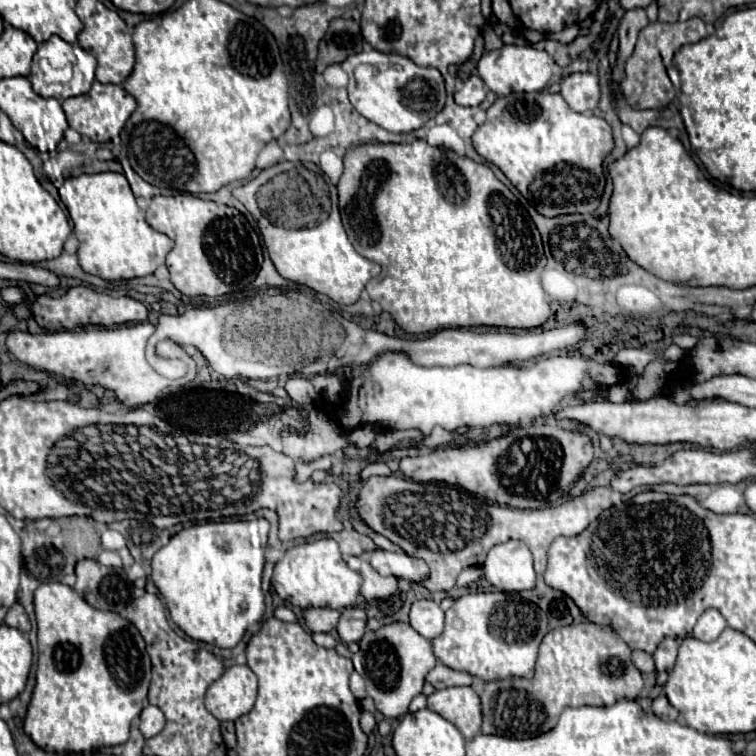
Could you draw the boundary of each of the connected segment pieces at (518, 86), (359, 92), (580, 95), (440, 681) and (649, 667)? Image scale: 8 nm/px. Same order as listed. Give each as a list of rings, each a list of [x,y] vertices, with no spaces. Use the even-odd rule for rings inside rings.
[[[529,44],[524,45],[503,45],[497,51],[491,53],[483,53],[477,69],[479,69],[479,77],[483,79],[483,83],[497,95],[509,95],[515,91],[543,91],[551,79],[551,65],[553,59],[539,49],[533,49]]]
[[[363,51],[349,55],[341,63],[349,75],[349,101],[351,105],[375,125],[393,133],[411,133],[423,127],[445,107],[445,83],[437,69],[419,67],[411,59],[397,53]]]
[[[573,73],[561,81],[561,95],[573,111],[593,111],[599,103],[599,79],[593,73]]]
[[[437,663],[435,669],[429,671],[427,675],[427,683],[431,683],[435,689],[443,689],[443,687],[459,687],[459,685],[471,685],[473,677],[469,673],[461,673],[461,671],[453,671],[449,667],[445,667],[443,663]]]
[[[633,651],[633,663],[641,673],[655,673],[655,661],[645,651]]]

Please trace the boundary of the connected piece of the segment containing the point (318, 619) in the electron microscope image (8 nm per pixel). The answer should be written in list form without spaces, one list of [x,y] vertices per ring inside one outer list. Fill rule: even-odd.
[[[307,609],[305,623],[313,633],[331,633],[339,623],[341,611],[335,609]]]

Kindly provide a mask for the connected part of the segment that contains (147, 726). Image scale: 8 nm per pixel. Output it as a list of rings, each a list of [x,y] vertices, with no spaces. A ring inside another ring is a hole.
[[[145,705],[141,711],[141,717],[139,717],[139,729],[141,729],[143,737],[145,739],[155,737],[163,727],[165,727],[165,717],[163,717],[161,709],[155,705]]]

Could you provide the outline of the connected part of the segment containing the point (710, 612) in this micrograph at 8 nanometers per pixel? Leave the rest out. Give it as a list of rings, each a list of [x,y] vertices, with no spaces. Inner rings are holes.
[[[707,609],[693,627],[693,637],[701,641],[715,641],[725,627],[727,627],[725,617],[717,609]]]

